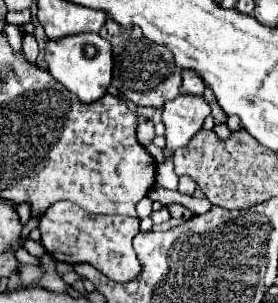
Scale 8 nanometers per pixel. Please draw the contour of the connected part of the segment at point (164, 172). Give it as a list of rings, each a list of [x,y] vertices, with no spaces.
[[[169,155],[165,163],[157,165],[156,184],[170,190],[177,190],[178,176],[174,172],[173,157]]]

